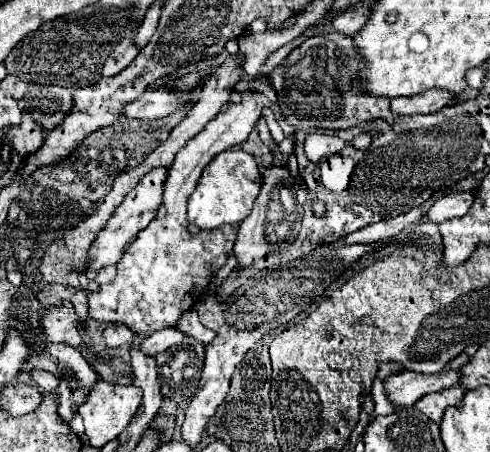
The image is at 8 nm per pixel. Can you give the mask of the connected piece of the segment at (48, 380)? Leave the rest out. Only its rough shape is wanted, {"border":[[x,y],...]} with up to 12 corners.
{"border":[[38,368],[30,370],[42,392],[54,392],[60,380]]}

